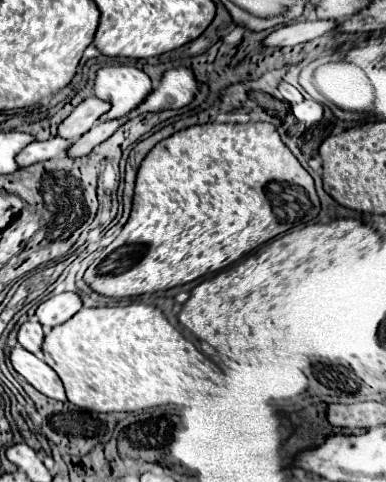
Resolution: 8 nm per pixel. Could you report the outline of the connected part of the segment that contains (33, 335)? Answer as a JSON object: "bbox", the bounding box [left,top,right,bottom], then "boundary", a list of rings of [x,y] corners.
{"bbox":[17,316,45,358],"boundary":[[[33,316],[33,318],[29,318],[29,322],[25,322],[21,328],[19,328],[19,336],[17,336],[17,340],[19,340],[19,344],[25,348],[25,350],[29,350],[29,352],[33,352],[35,356],[39,356],[41,358],[41,340],[45,338],[45,334],[43,334],[43,326],[39,324],[39,320]]]}

